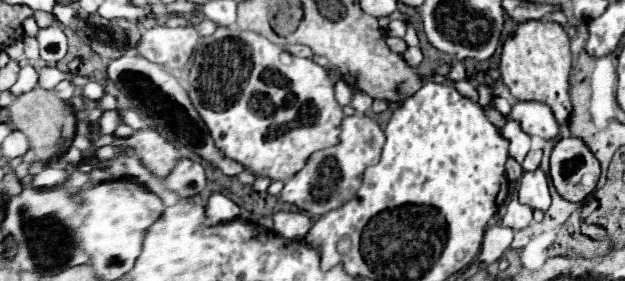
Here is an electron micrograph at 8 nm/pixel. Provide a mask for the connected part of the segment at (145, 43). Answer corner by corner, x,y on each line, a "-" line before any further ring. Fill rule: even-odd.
153,26
141,34
137,50
149,62
161,64
169,70
179,70
191,58
197,42
199,34
195,28

